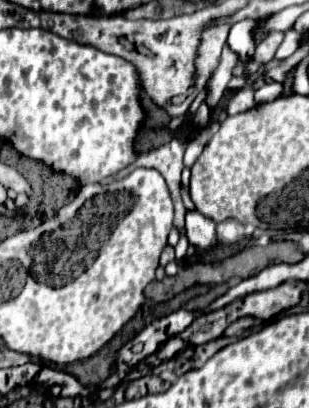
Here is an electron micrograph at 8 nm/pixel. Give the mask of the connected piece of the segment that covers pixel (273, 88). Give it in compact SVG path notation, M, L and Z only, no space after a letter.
M269 82L265 86L261 86L259 90L255 90L255 102L257 104L265 104L271 100L277 100L281 96L281 84L277 82Z

